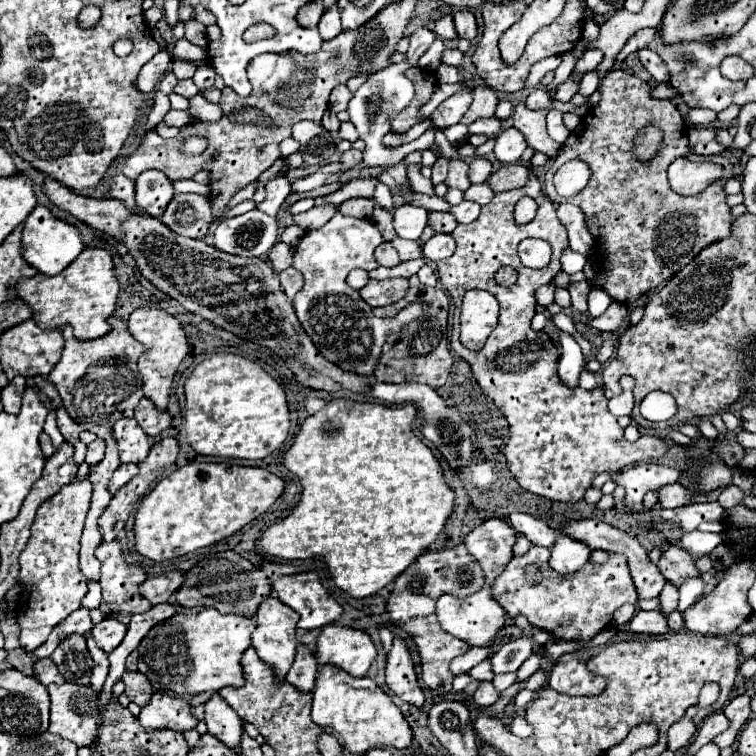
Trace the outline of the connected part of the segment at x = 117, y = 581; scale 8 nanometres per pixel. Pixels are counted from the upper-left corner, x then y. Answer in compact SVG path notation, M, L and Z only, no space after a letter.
M110 541L110 543L100 543L100 547L96 549L96 557L100 559L102 563L102 579L100 579L100 585L102 585L102 603L100 603L100 611L104 613L104 617L114 617L118 619L120 623L128 625L130 623L130 617L136 615L136 613L146 613L148 609L152 609L150 601L146 601L140 593L138 593L138 587L140 583L146 581L146 573L130 573L128 577L120 571L120 563L126 563L124 557L122 557L122 551L120 551L120 543L118 541Z

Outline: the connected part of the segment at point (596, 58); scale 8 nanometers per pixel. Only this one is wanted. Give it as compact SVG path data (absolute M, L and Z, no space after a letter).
M588 49L588 51L584 53L584 57L578 59L574 71L592 71L592 69L598 67L598 63L602 61L602 57L604 57L604 55L602 55L600 49Z

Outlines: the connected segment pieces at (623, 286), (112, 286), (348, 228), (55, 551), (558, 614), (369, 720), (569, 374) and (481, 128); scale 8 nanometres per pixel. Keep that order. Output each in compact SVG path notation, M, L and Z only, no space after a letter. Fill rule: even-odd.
M610 71L602 79L600 95L600 103L582 117L578 129L570 133L566 143L560 147L558 157L550 163L544 193L554 203L570 201L578 205L586 219L598 219L600 235L592 253L592 261L598 267L594 283L618 303L636 305L642 295L672 279L674 273L690 263L704 247L730 237L732 217L722 185L728 177L732 177L732 163L722 155L690 153L686 125L674 103L668 99L652 99L650 85L638 77L626 71ZM646 125L660 127L666 137L660 155L648 165L634 157L634 137L638 135L638 129ZM576 157L590 165L592 177L578 195L564 199L556 193L552 177L560 165ZM678 157L686 157L696 163L718 163L724 173L702 193L682 197L670 189L666 177L668 165Z
M84 249L78 259L68 265L66 273L60 273L58 277L36 275L32 279L22 279L16 285L16 295L32 307L32 319L38 327L52 331L72 325L76 339L90 341L104 337L110 331L106 319L116 307L118 279L114 277L112 257L106 249Z
M338 211L324 227L306 231L296 247L292 263L294 269L304 275L304 287L296 293L292 301L296 317L304 331L312 337L318 351L328 361L346 371L368 377L374 373L386 335L404 329L426 309L424 305L410 305L408 309L402 309L402 313L394 319L378 319L374 317L372 307L360 297L360 293L346 283L346 277L352 269L362 267L366 271L372 271L378 267L374 259L374 249L382 241L384 239L378 227L370 219L344 217Z
M74 479L54 497L46 499L46 503L42 503L36 511L32 535L20 555L20 585L24 591L18 603L16 619L20 625L20 645L24 651L38 649L48 639L50 631L80 607L82 597L88 593L86 579L78 569L78 551L84 519L90 507L90 495L90 481Z
M530 547L526 555L514 557L494 581L492 597L510 617L524 615L530 625L536 625L562 641L590 641L612 621L612 613L620 605L638 601L626 557L620 553L610 553L610 559L602 565L586 563L578 573L560 575L548 567L546 547ZM530 563L540 571L540 579L534 583L526 581L526 565Z
M330 665L318 669L314 703L312 703L312 721L318 727L322 727L326 733L334 735L346 751L358 755L370 749L382 749L382 747L406 749L412 745L412 729L404 719L402 711L372 679L352 677Z
M563 331L560 333L560 347L562 350L558 363L560 381L568 387L576 387L579 385L579 375L585 364L582 350L572 335Z
M490 117L490 119L478 119L478 121L474 121L468 129L470 129L470 133L480 133L480 135L492 137L492 135L500 133L502 121L496 119L496 117Z

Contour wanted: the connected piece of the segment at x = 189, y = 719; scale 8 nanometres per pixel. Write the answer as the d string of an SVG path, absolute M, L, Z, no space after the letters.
M154 693L150 703L142 709L138 721L146 729L172 729L172 731L190 731L196 729L198 725L198 719L190 709L190 701L170 697L166 693Z

